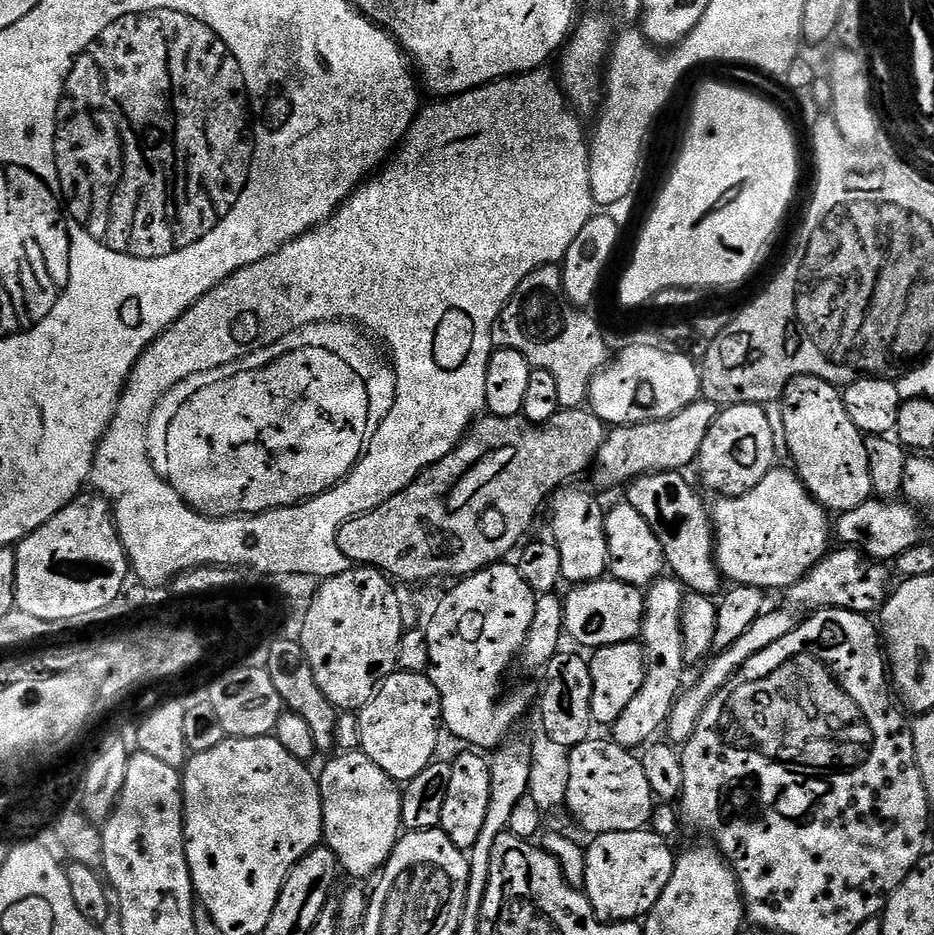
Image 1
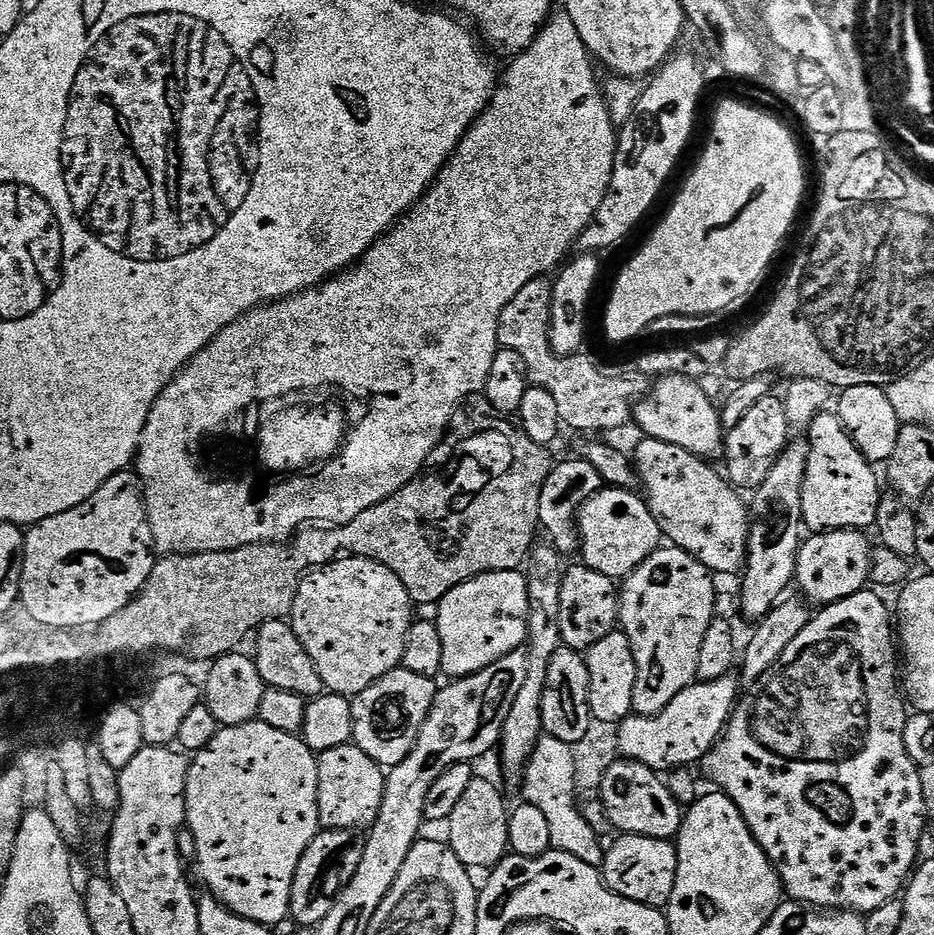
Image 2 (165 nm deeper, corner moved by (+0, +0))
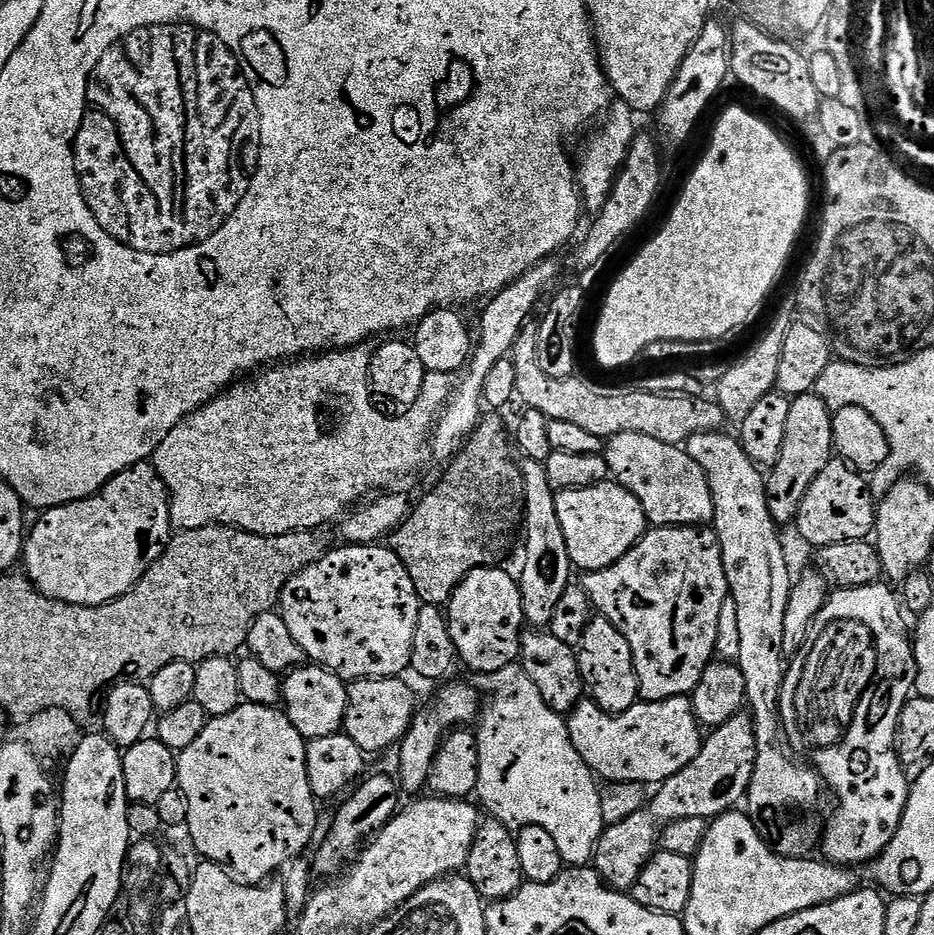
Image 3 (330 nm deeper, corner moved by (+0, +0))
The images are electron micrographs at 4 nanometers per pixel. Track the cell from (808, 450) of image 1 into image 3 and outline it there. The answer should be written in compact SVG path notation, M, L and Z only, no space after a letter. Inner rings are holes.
M833 458L814 478L806 498L802 498L800 512L794 521L794 528L813 549L834 546L834 542L863 540L873 535L876 526L877 501L872 495L869 481L856 469L839 458Z

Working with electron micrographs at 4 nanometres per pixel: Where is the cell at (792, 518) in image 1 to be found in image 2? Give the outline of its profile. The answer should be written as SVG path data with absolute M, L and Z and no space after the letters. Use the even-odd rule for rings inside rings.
M661 440L641 441L634 455L634 467L661 533L667 539L669 536L675 547L698 558L709 573L739 573L748 558L750 512L745 497L743 500L743 495L721 473L720 477L711 463L690 454L690 450Z

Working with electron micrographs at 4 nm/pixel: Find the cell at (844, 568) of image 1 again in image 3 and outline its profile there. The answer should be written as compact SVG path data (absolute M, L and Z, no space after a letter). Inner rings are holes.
M742 710L730 722L711 729L703 737L700 752L678 774L674 774L655 789L646 805L646 814L630 814L622 822L609 824L604 835L596 843L594 867L605 884L618 892L627 893L638 882L648 860L658 848L658 828L674 820L708 820L733 811L736 804L748 795L748 787L754 774L756 761L756 735L754 722L747 711Z

